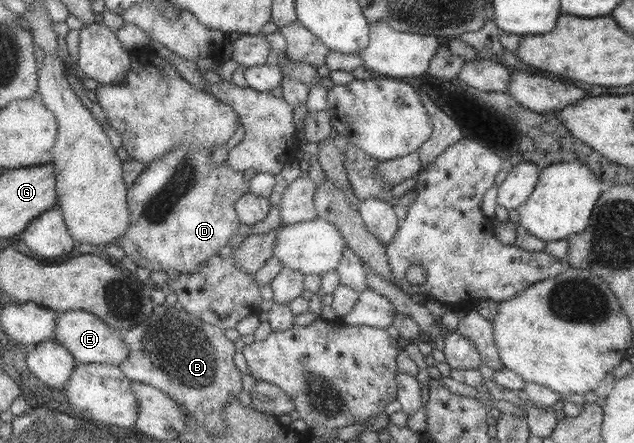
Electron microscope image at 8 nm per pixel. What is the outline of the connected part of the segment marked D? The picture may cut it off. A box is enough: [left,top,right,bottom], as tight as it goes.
[115,145,248,274]

